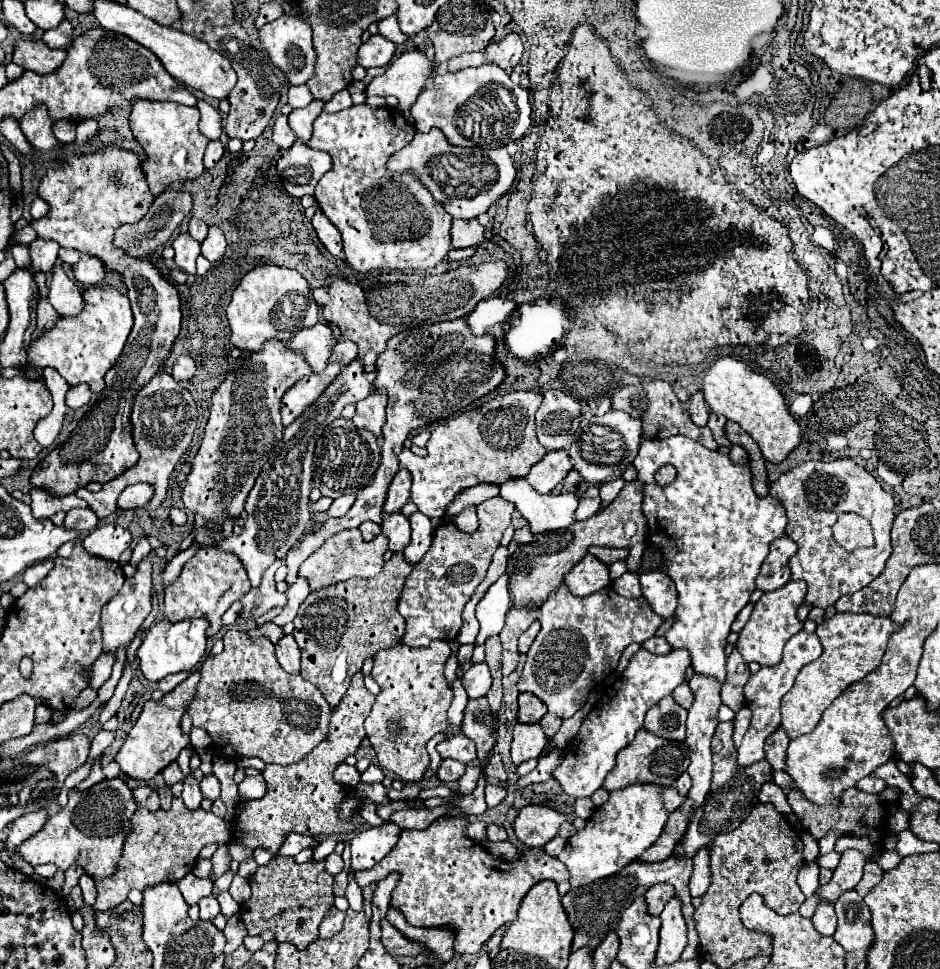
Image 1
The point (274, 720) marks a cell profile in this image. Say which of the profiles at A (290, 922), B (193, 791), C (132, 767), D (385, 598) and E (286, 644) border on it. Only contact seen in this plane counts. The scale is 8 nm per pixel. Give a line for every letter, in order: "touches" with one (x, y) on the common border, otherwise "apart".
A: apart
B: apart
C: touches (196, 690)
D: touches (318, 689)
E: touches (280, 664)

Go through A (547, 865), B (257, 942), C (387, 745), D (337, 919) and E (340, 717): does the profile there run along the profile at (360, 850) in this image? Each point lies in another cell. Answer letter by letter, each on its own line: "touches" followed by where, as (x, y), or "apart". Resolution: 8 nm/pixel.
A: touches (381, 858)
B: apart
C: apart
D: apart
E: touches (357, 832)

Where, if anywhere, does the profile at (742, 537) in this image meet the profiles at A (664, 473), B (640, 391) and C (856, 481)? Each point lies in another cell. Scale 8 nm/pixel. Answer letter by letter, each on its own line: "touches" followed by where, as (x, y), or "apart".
A: touches (659, 468)
B: touches (684, 436)
C: touches (783, 509)

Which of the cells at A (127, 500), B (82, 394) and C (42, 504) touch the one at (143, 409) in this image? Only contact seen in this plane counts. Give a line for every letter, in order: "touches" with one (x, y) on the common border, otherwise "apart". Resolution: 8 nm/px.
A: touches (135, 484)
B: apart
C: touches (82, 499)

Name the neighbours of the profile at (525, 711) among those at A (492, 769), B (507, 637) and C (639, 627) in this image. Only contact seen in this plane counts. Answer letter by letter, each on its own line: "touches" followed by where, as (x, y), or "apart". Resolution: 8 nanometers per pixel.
A: apart
B: apart
C: touches (537, 697)

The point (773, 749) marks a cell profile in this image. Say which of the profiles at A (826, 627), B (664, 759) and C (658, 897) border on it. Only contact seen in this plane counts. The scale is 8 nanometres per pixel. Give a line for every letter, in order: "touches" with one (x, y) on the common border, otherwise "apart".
A: touches (785, 732)
B: apart
C: apart

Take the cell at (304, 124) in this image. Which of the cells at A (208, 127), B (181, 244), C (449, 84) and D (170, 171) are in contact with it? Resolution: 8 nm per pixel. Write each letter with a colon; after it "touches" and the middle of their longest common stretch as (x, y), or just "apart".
A: apart
B: apart
C: apart
D: apart

